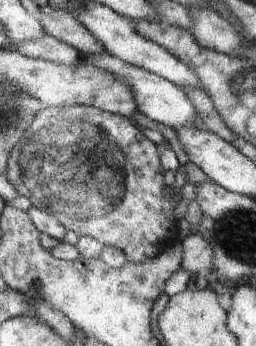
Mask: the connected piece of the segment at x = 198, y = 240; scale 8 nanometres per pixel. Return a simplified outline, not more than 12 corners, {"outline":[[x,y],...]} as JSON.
{"outline":[[190,234],[183,243],[183,270],[190,276],[213,267],[203,236]]}

